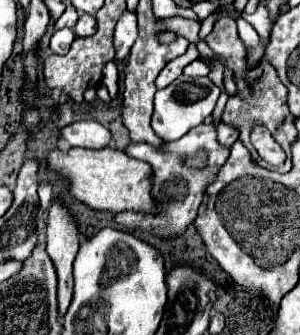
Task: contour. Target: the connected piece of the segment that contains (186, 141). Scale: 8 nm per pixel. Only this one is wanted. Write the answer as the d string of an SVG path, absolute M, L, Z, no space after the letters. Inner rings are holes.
M198 125L190 129L182 139L164 143L160 149L152 147L150 143L134 143L130 141L124 149L130 157L142 159L148 165L152 165L152 197L154 197L154 207L156 213L136 213L136 211L122 211L114 213L114 221L124 227L140 229L146 233L152 233L160 239L174 239L186 231L188 225L194 223L194 217L198 213L198 207L202 203L202 195L216 181L216 173L228 159L228 149L224 149L216 141L216 129L212 125ZM198 151L206 151L206 165L202 167L192 167L186 161L194 157Z

